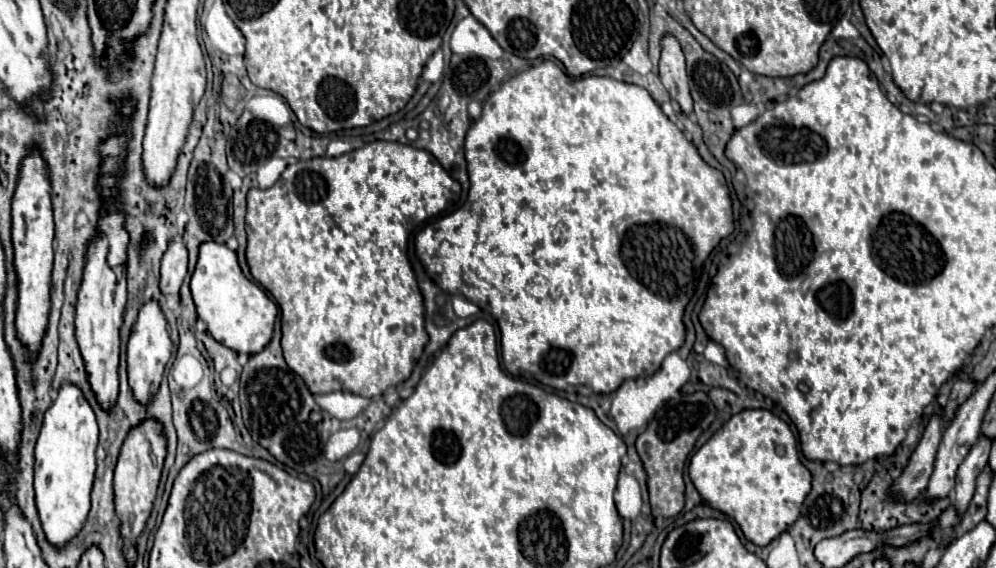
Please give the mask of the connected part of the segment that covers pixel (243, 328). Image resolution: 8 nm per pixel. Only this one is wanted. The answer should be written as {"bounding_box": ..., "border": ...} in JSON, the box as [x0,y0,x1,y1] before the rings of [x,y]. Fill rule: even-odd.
{"bounding_box":[190,241,278,355],"border":[[[206,241],[200,245],[190,291],[198,317],[206,323],[208,333],[236,353],[252,355],[256,351],[262,351],[268,345],[268,339],[272,339],[278,309],[256,283],[244,277],[236,253],[226,245],[216,241]]]}

